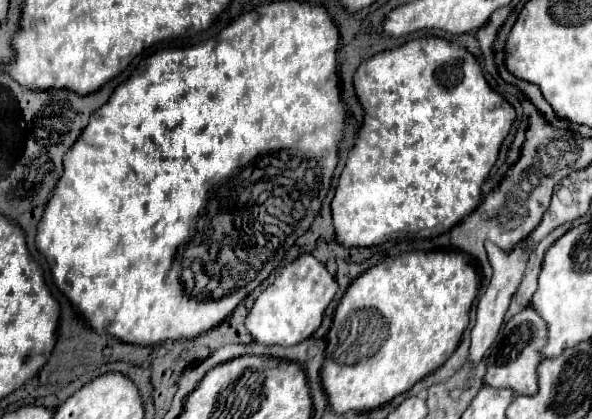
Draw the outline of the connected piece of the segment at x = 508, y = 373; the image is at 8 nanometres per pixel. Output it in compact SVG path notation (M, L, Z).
M530 306L510 318L498 338L498 344L490 350L488 370L484 382L492 388L510 388L514 394L536 394L538 392L538 374L536 368L542 360L540 346L546 342L546 324L538 312Z

